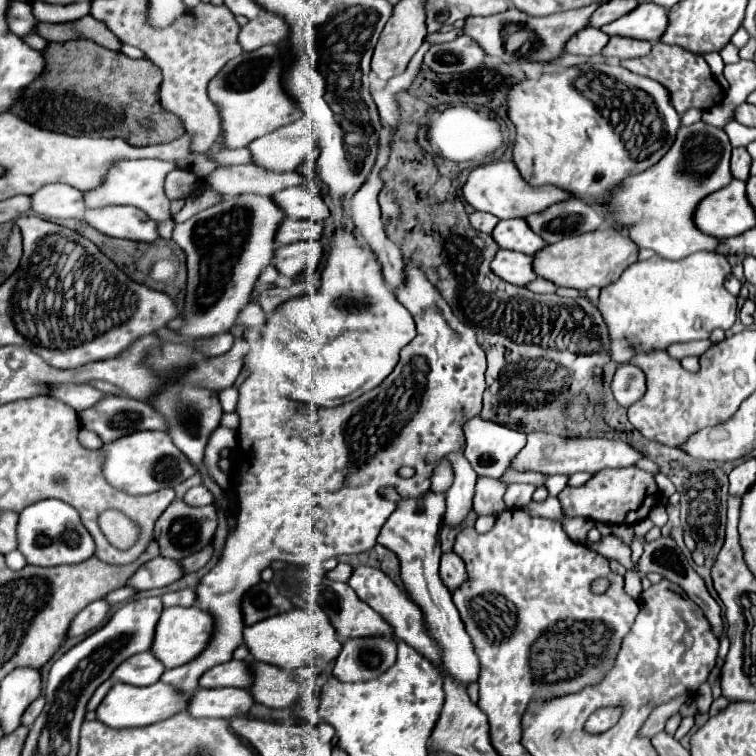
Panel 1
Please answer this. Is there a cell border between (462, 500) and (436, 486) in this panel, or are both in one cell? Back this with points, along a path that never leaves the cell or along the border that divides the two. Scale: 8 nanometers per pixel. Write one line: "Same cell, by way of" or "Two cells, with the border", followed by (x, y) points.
Two cells, with the border (444, 496), (446, 495), (446, 493), (448, 493), (449, 488), (453, 485), (454, 480), (452, 463), (448, 461), (448, 458), (446, 456)

